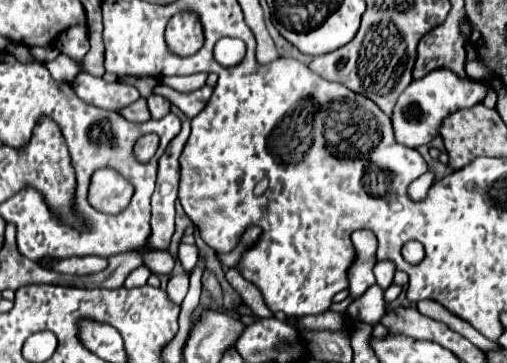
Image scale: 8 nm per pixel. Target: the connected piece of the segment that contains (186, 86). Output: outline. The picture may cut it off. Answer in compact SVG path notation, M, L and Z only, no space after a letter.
M195 73L195 75L175 75L175 77L167 77L167 79L161 79L163 85L169 85L173 87L175 91L179 93L191 93L191 91L197 91L199 87L203 87L207 81L207 73Z

